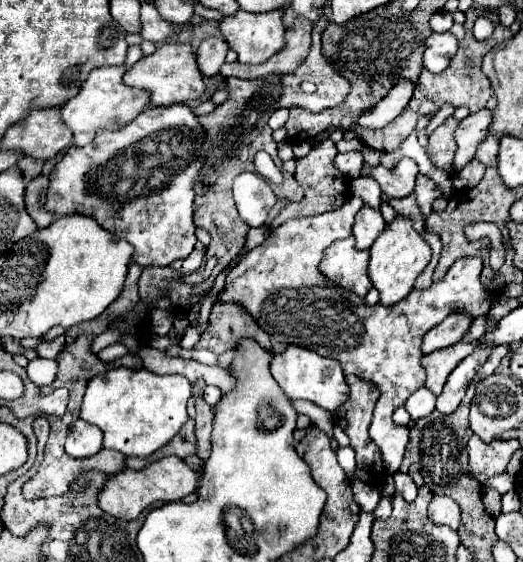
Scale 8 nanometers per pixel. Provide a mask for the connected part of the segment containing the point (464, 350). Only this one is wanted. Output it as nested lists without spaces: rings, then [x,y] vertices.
[[[456,342],[448,348],[434,350],[426,356],[422,356],[422,366],[426,368],[426,388],[430,388],[436,396],[442,392],[450,372],[468,356],[472,354],[472,344],[468,342]]]

